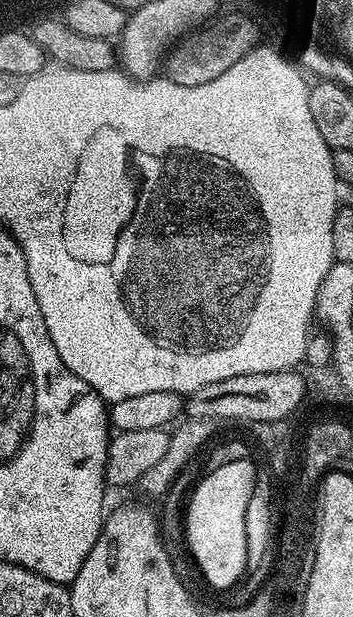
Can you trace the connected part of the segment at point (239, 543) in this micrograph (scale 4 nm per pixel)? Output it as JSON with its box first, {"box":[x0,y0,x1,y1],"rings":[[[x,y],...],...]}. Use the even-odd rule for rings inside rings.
{"box":[186,457,258,592],"rings":[[[251,457],[231,460],[230,464],[222,464],[222,468],[205,473],[195,483],[186,502],[187,545],[197,568],[216,592],[228,590],[232,585],[235,587],[245,577],[247,505],[254,492],[258,471],[257,464],[253,462]]]}

